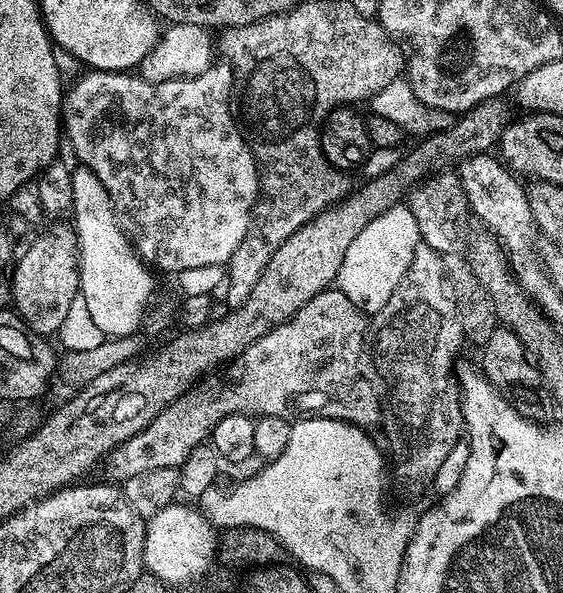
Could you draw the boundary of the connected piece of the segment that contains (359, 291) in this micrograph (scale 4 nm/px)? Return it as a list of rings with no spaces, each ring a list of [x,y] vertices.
[[[405,205],[391,207],[381,213],[381,217],[369,221],[369,225],[357,233],[353,245],[349,245],[345,261],[341,261],[338,290],[343,291],[359,311],[368,316],[376,315],[385,306],[385,301],[393,297],[393,289],[397,289],[401,277],[405,277],[420,241],[417,221],[409,208]]]

